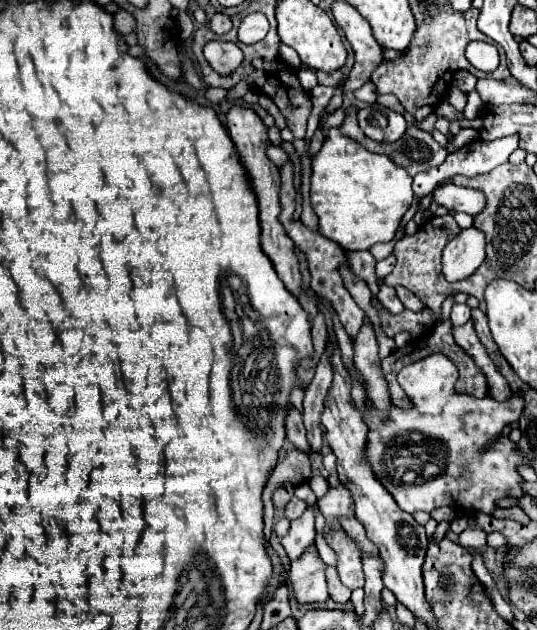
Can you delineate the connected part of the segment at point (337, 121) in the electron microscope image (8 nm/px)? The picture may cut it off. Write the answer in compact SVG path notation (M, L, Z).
M337 109L335 113L331 113L331 115L323 115L323 121L325 121L325 133L327 133L327 129L331 129L331 127L339 127L343 121L345 121L345 111L343 109Z

